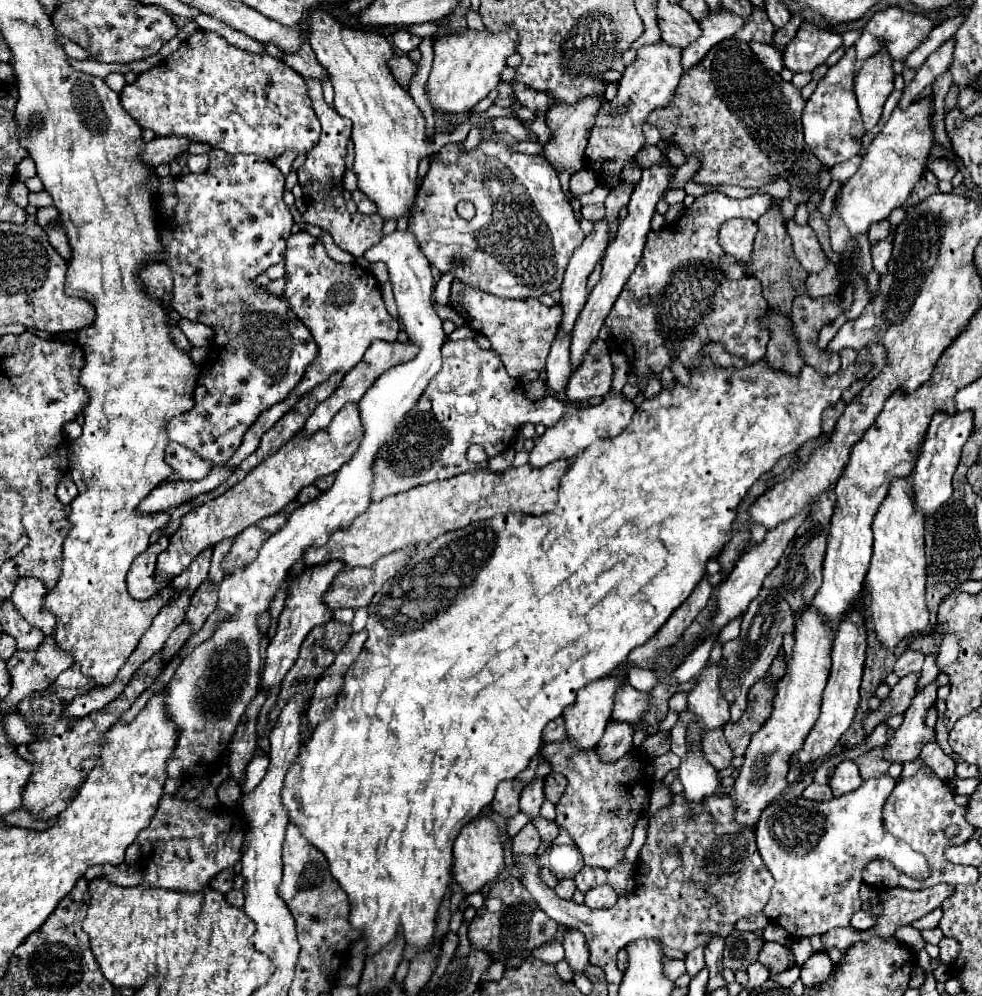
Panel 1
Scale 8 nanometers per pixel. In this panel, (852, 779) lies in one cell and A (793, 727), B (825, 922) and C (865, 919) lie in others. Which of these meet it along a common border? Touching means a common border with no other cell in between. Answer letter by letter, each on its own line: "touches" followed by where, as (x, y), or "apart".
A: apart
B: touches (849, 791)
C: apart

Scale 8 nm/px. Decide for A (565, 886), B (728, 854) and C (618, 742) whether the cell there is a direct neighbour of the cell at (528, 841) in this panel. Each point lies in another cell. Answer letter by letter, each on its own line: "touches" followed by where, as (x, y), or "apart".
A: apart
B: touches (525, 854)
C: apart

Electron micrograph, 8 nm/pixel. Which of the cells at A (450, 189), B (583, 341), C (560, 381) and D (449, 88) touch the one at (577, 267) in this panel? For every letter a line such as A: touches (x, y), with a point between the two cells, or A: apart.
A: touches (569, 259)
B: touches (578, 315)
C: touches (563, 334)
D: apart

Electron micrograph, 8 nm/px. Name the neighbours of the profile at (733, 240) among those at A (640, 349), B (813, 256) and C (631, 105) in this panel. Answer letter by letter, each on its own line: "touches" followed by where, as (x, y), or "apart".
A: touches (727, 221)
B: apart
C: apart

